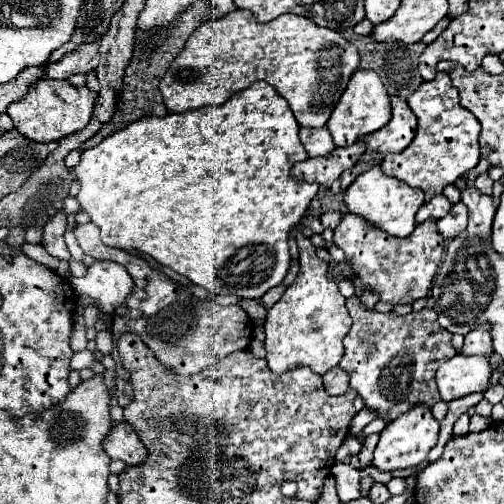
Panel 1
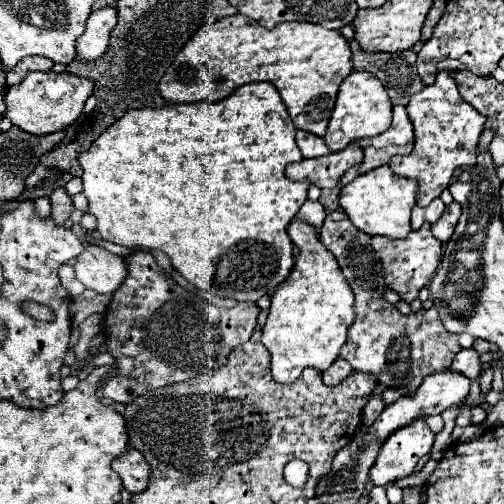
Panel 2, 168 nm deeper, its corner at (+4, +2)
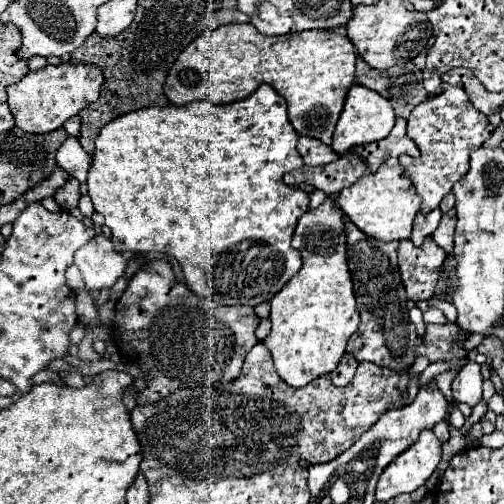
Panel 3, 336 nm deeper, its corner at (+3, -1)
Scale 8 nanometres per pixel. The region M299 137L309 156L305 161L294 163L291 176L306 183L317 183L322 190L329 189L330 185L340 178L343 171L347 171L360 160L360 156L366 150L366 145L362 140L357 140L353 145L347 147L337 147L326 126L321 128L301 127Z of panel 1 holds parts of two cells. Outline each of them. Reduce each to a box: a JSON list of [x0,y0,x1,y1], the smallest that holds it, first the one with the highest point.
[[299,126,336,157],[291,140,365,190]]

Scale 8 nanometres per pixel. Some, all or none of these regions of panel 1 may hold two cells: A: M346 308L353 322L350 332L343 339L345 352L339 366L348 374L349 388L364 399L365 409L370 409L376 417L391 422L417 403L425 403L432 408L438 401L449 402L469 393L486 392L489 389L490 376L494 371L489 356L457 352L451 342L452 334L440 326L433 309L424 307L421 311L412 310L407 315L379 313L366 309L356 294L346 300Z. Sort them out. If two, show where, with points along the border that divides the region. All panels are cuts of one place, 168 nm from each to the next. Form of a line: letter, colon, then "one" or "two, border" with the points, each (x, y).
A: two, border (457, 354), (446, 358), (435, 370), (435, 383), (441, 399)

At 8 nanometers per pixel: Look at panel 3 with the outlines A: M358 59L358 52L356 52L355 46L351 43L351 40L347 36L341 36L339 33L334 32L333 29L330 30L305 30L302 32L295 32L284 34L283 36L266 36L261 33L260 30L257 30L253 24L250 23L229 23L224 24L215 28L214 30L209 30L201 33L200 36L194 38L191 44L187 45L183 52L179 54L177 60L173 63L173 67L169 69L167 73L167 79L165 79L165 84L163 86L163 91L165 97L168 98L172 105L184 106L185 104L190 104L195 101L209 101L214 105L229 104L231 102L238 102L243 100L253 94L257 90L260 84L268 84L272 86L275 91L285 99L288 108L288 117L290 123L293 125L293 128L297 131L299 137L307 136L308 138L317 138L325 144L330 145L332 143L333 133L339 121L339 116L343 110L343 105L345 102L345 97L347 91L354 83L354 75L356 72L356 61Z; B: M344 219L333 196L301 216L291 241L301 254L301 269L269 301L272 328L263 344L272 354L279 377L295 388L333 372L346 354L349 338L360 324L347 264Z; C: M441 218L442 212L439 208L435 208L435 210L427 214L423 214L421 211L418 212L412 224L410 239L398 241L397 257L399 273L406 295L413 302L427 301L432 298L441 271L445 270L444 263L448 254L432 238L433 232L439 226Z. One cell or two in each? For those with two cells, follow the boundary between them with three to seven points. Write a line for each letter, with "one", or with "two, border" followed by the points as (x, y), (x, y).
A: one
B: one
C: two, border (431, 236), (429, 235), (419, 245), (416, 245), (409, 239)

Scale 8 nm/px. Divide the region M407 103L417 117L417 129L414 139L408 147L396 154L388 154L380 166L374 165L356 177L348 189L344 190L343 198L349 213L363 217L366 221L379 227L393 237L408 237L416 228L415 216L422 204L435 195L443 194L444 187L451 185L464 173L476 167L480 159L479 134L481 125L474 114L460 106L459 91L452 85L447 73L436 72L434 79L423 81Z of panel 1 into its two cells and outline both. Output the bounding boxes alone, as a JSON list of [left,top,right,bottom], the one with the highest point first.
[[379,72,481,201],[343,165,426,238]]

